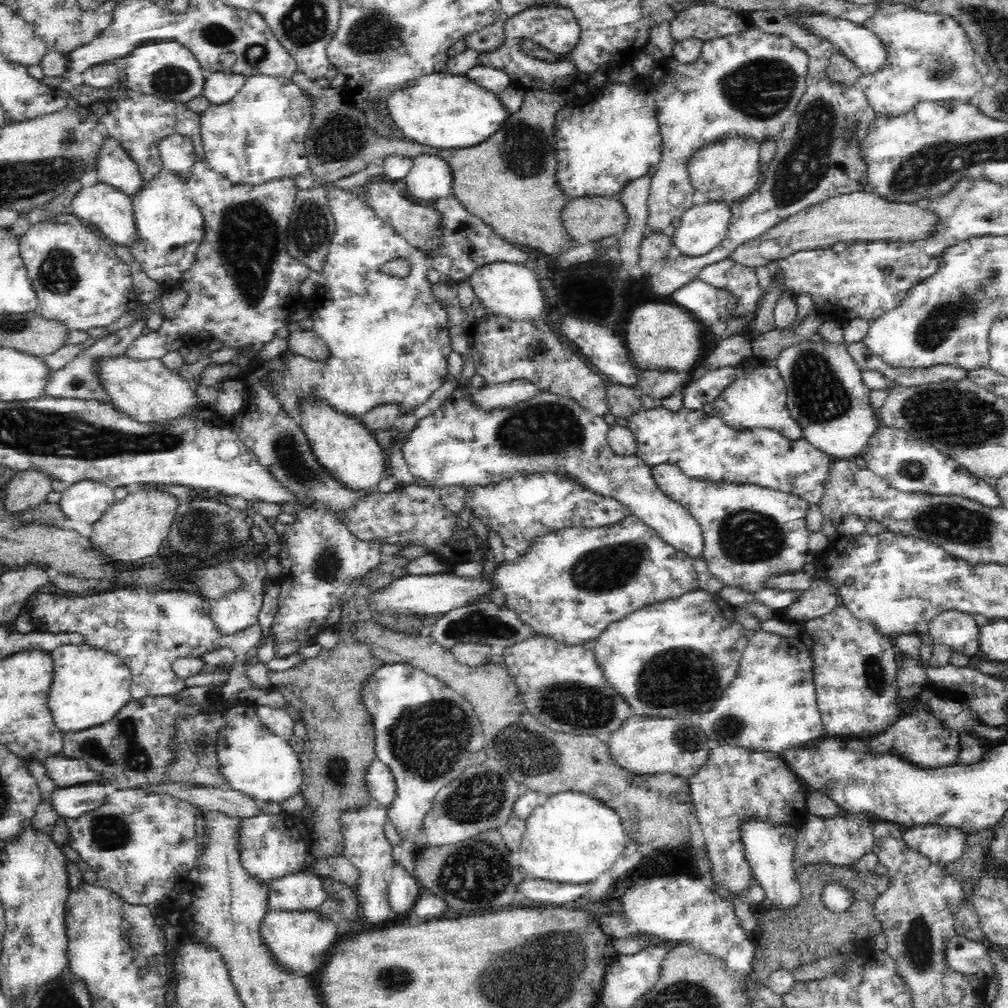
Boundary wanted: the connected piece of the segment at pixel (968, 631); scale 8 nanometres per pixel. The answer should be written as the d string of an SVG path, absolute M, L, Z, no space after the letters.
M956 609L944 611L930 622L928 630L933 644L946 644L953 651L973 659L984 659L980 647L980 626L973 614Z

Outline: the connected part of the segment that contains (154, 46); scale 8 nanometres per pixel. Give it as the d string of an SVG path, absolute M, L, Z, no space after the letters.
M176 41L150 42L114 60L119 80L129 89L153 94L177 103L187 103L204 93L208 70L187 46Z

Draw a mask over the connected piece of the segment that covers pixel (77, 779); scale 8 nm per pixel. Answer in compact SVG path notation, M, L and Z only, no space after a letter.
M52 754L42 760L48 778L58 788L88 781L102 781L96 772L82 760L67 758L61 754Z

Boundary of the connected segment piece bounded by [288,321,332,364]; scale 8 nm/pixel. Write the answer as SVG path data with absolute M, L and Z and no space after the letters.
M288 322L291 332L288 336L289 347L295 350L299 355L302 354L310 360L328 364L332 360L332 350L330 346L315 332L298 330L295 322Z

